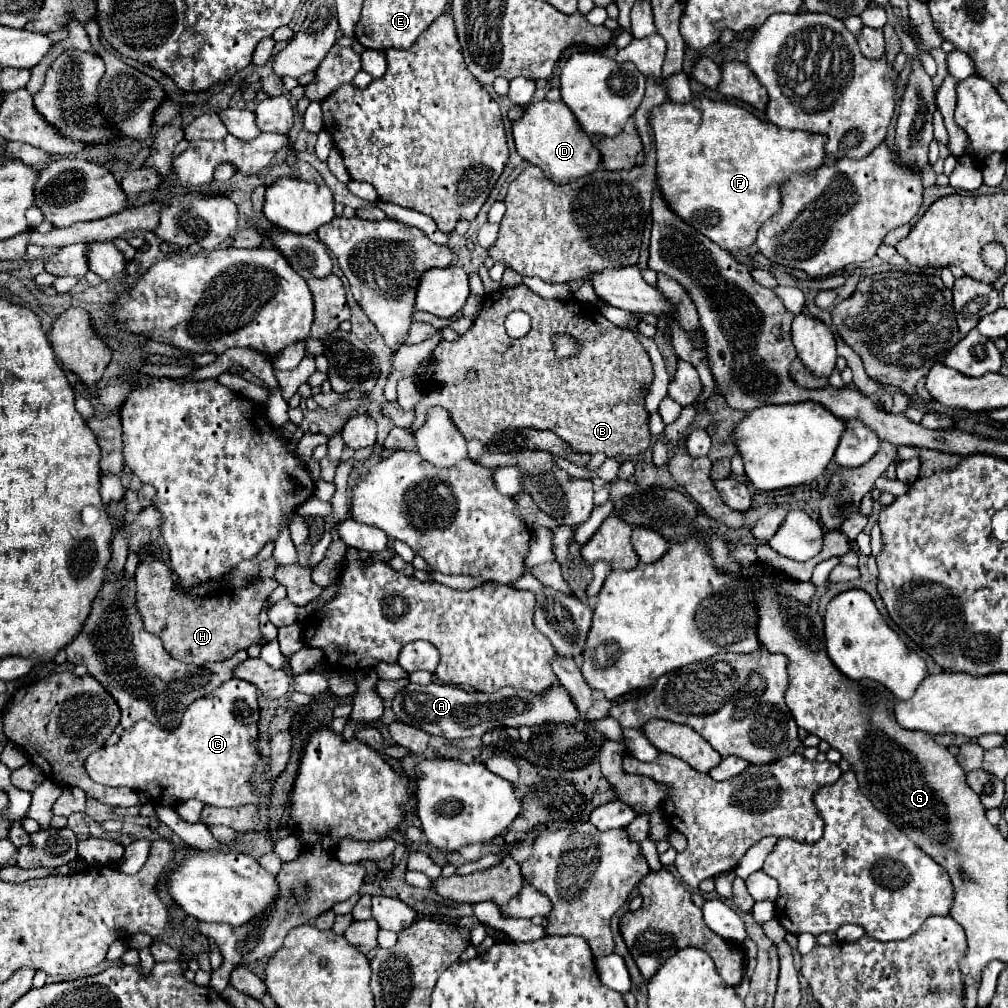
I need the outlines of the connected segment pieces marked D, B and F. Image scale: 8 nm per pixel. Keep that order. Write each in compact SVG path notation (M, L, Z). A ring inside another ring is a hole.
M541 100L537 104L531 104L523 118L513 122L513 140L517 146L517 154L539 166L547 178L551 178L555 184L567 184L575 178L587 176L601 166L601 154L593 146L591 136L579 128L573 112L563 102L549 102Z
M519 284L515 288L501 288L483 298L483 308L465 336L453 342L441 340L433 354L437 358L437 370L431 376L429 384L439 384L441 392L425 394L419 400L419 404L415 406L413 430L423 424L427 408L443 406L467 440L477 438L483 444L491 444L495 434L507 428L537 428L555 430L555 434L563 438L575 452L605 452L609 458L631 458L641 454L649 446L649 414L643 408L641 396L643 384L647 386L653 380L649 356L629 330L623 330L609 322L597 306L583 304L577 300L547 300L537 296L525 284ZM513 310L523 310L533 320L531 330L519 340L509 338L509 334L505 332L505 318ZM561 328L575 328L575 336L583 342L583 350L577 358L553 358L553 334ZM469 368L477 370L475 382L465 380L465 372Z
M695 96L687 104L665 102L653 110L649 124L655 130L657 178L667 204L723 250L743 250L755 242L757 230L781 208L781 188L793 174L811 174L825 164L825 136L801 130L783 130L759 120L749 110L725 100Z

